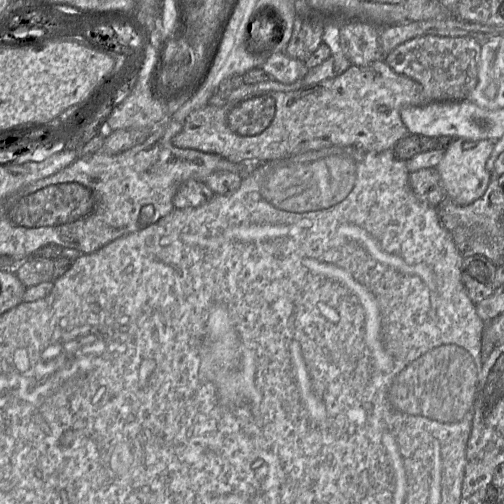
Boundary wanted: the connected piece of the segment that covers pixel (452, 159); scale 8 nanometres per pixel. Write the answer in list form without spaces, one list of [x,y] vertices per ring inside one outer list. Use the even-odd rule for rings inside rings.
[[[457,138],[445,150],[444,157],[436,169],[439,172],[446,196],[456,204],[469,205],[485,193],[492,178],[487,169],[487,161],[493,147],[494,141],[491,140],[472,141]]]

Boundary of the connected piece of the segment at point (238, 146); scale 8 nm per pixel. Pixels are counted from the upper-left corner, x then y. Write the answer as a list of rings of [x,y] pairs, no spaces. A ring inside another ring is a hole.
[[[384,59],[364,67],[351,65],[339,76],[295,91],[263,91],[256,86],[258,83],[244,84],[231,93],[225,104],[207,105],[191,112],[182,121],[173,145],[216,154],[234,163],[281,160],[329,147],[353,147],[379,153],[393,149],[400,139],[410,135],[400,116],[402,108],[430,103],[419,83],[394,72]]]

